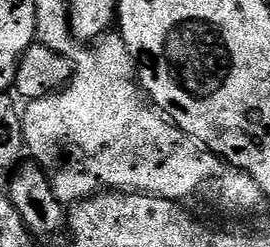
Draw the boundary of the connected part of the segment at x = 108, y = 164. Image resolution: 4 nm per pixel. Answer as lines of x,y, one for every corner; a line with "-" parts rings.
63,22
49,28
41,42
53,49
53,53
63,55
73,70
70,83
62,91
30,100
22,108
23,145
26,154
46,171
53,185
53,193
64,205
80,203
82,199
89,199
104,189
187,201
202,183
210,179
218,180
224,174
225,164
219,156
206,147
200,147
148,102
136,82
137,64
131,58
131,50
122,41
99,41
94,45
84,45
76,40
70,26

